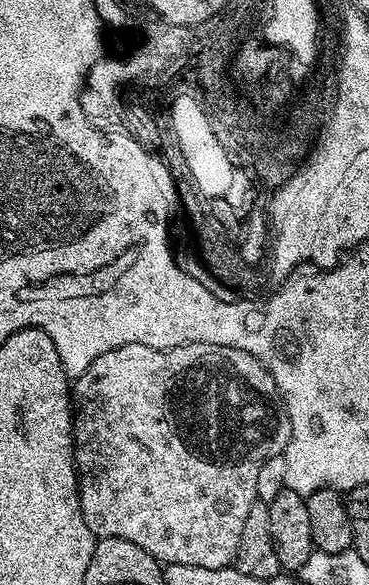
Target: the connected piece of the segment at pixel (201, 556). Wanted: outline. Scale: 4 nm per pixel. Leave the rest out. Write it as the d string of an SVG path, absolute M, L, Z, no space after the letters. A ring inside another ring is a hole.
M134 343L121 345L109 353L101 353L85 373L73 383L73 414L75 417L75 469L79 472L79 500L85 525L99 539L124 539L141 545L160 564L197 565L201 569L221 569L234 564L237 545L241 545L241 529L245 529L245 517L257 502L257 477L261 465L269 457L284 454L291 440L291 422L287 407L277 389L277 381L265 369L257 357L241 349L208 343L186 343L180 347L155 349L149 345Z

